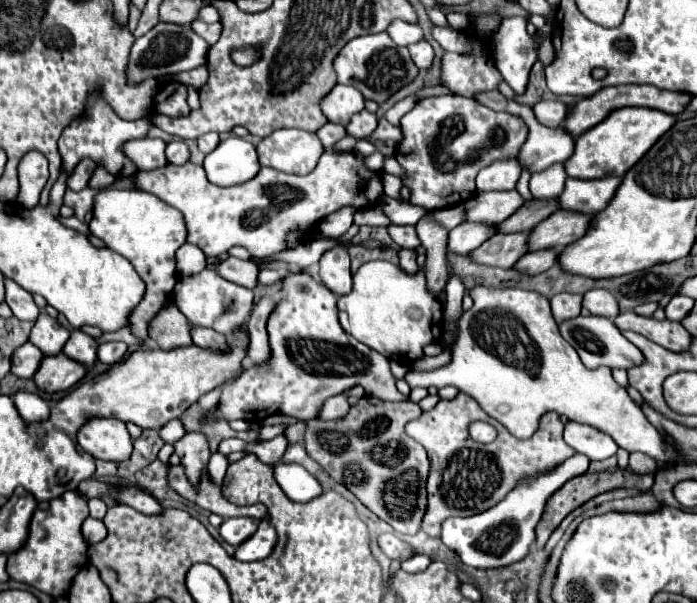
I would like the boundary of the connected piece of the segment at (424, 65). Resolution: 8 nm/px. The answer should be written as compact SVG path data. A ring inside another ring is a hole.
M421 41L421 43L417 43L417 45L411 45L411 47L409 47L409 53L411 53L415 65L417 65L419 69L423 69L423 71L427 71L427 69L431 67L433 57L435 57L433 47L431 47L427 41Z

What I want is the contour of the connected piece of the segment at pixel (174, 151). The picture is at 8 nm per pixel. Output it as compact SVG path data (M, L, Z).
M173 141L167 145L167 161L173 165L185 165L189 161L189 149L183 141Z

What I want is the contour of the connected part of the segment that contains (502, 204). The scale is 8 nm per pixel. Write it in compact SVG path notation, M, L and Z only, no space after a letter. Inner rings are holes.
M491 191L491 193L475 193L467 201L467 221L485 221L485 223L501 223L511 217L525 199L519 191Z

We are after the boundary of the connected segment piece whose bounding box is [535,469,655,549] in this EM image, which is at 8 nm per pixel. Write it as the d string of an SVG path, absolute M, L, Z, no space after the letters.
M615 469L615 471L601 471L601 473L583 473L581 477L573 477L573 481L567 481L557 493L553 493L553 497L549 499L549 505L545 507L545 513L537 525L537 547L541 549L545 545L545 541L549 539L549 535L553 533L553 529L563 521L565 515L569 515L575 507L579 507L581 503L589 501L591 497L603 493L603 491L609 491L609 489L615 489L615 487L631 487L631 489L651 489L655 481L655 475L653 473L645 473L645 475L639 475L639 473L633 473L631 469Z

